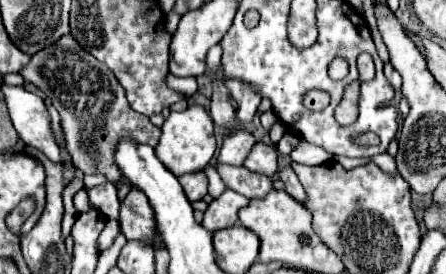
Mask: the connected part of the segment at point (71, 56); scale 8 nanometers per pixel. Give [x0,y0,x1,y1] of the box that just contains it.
[21,34,161,184]

